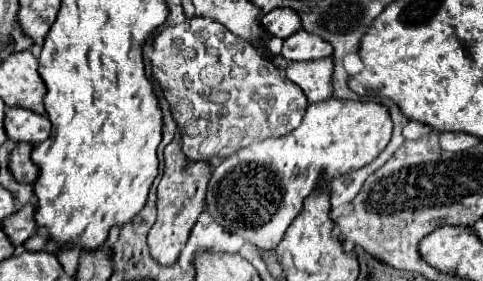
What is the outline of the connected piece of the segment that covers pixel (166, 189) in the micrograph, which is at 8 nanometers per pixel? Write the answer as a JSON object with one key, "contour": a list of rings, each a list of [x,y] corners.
{"contour":[[[178,139],[170,141],[164,149],[164,175],[158,185],[158,201],[156,201],[158,217],[148,233],[148,247],[152,249],[156,261],[160,261],[162,265],[172,265],[178,259],[180,251],[188,241],[190,229],[194,227],[194,223],[198,221],[200,213],[206,207],[206,187],[212,177],[210,163],[208,161],[196,163],[194,173],[184,173],[184,163],[186,161],[180,151],[180,141]]]}

